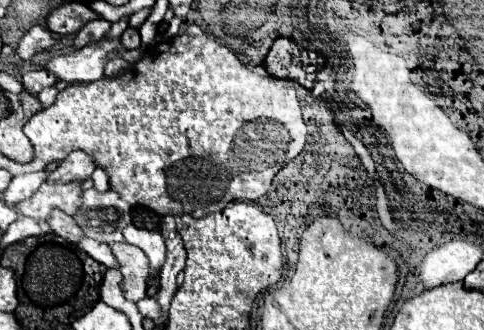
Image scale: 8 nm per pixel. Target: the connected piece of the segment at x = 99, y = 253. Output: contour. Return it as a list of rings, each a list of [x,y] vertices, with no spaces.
[[[85,238],[81,240],[81,244],[77,244],[81,250],[85,250],[89,256],[93,256],[97,262],[105,264],[107,268],[119,268],[117,264],[117,258],[113,256],[109,244],[101,244],[101,242],[95,242],[91,238]]]

